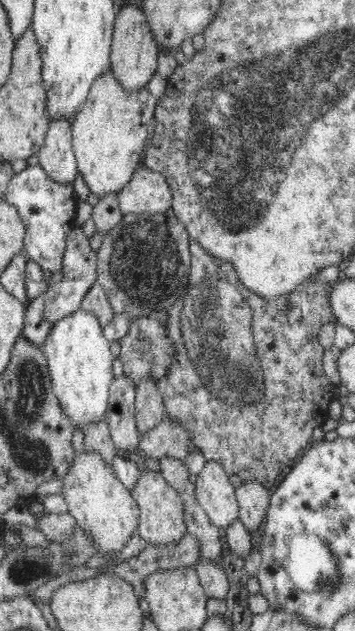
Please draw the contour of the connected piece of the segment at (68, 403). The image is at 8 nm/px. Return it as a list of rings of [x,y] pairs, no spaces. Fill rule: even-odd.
[[[79,308],[61,316],[56,323],[50,328],[42,348],[47,357],[51,384],[73,430],[85,430],[89,423],[96,423],[105,417],[110,384],[114,379],[114,357],[95,313]]]

